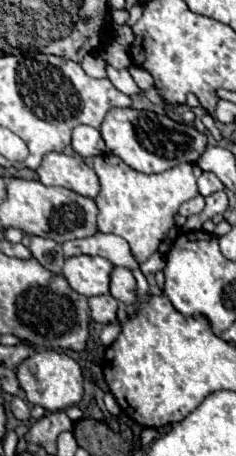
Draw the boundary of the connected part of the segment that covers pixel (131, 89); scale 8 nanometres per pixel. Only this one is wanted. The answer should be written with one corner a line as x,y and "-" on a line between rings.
108,66
106,70
108,70
108,78
110,78
110,82
112,82
120,92
124,92
124,94
128,94
128,96
142,94
142,90
136,86
136,82
132,80
132,76
130,76
130,72
128,72
126,68
116,70
116,68

